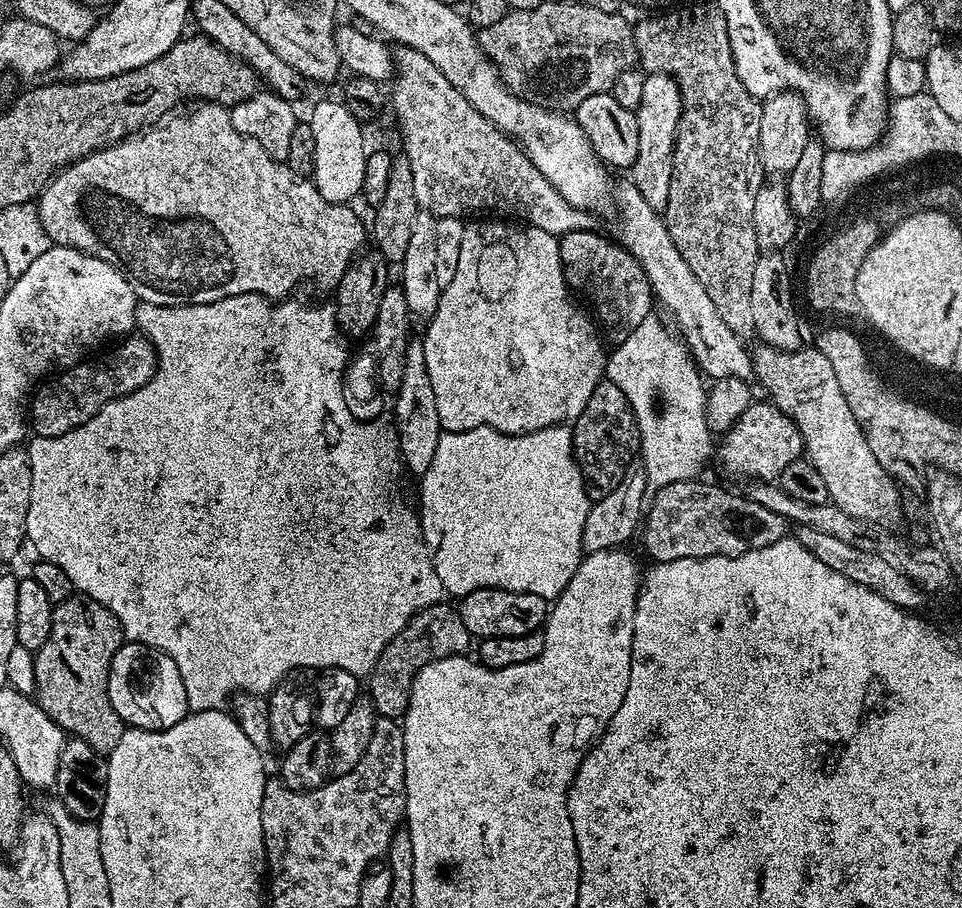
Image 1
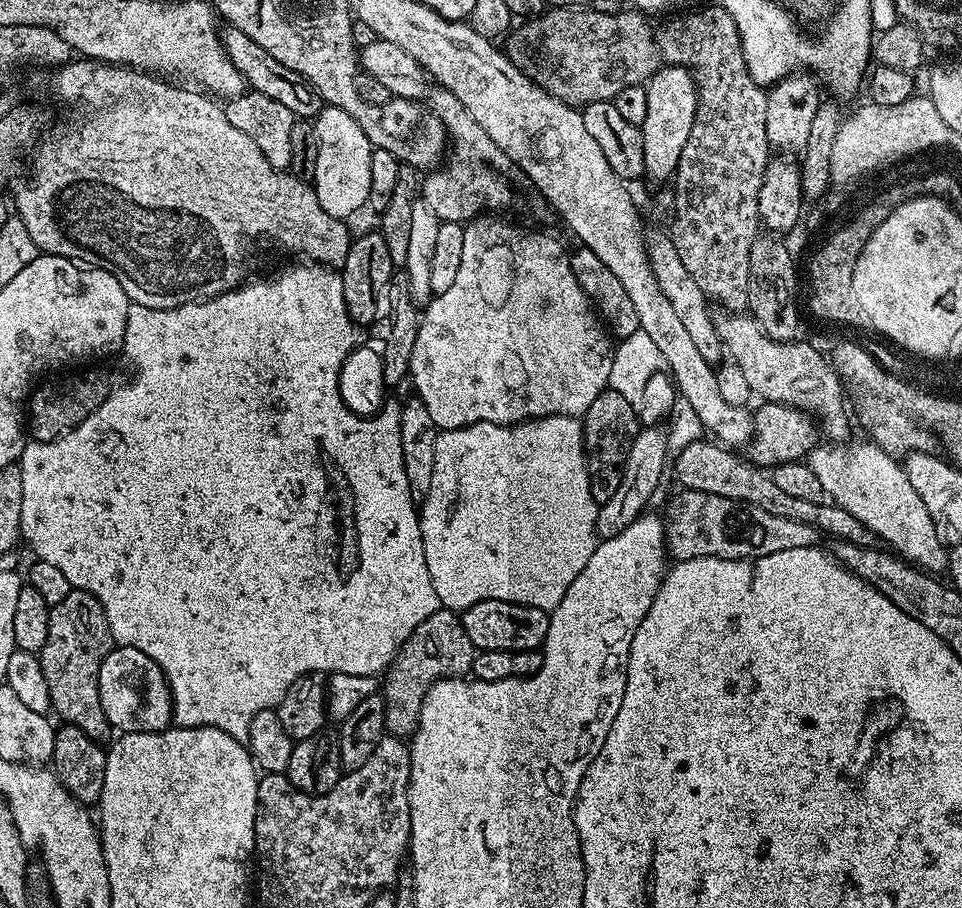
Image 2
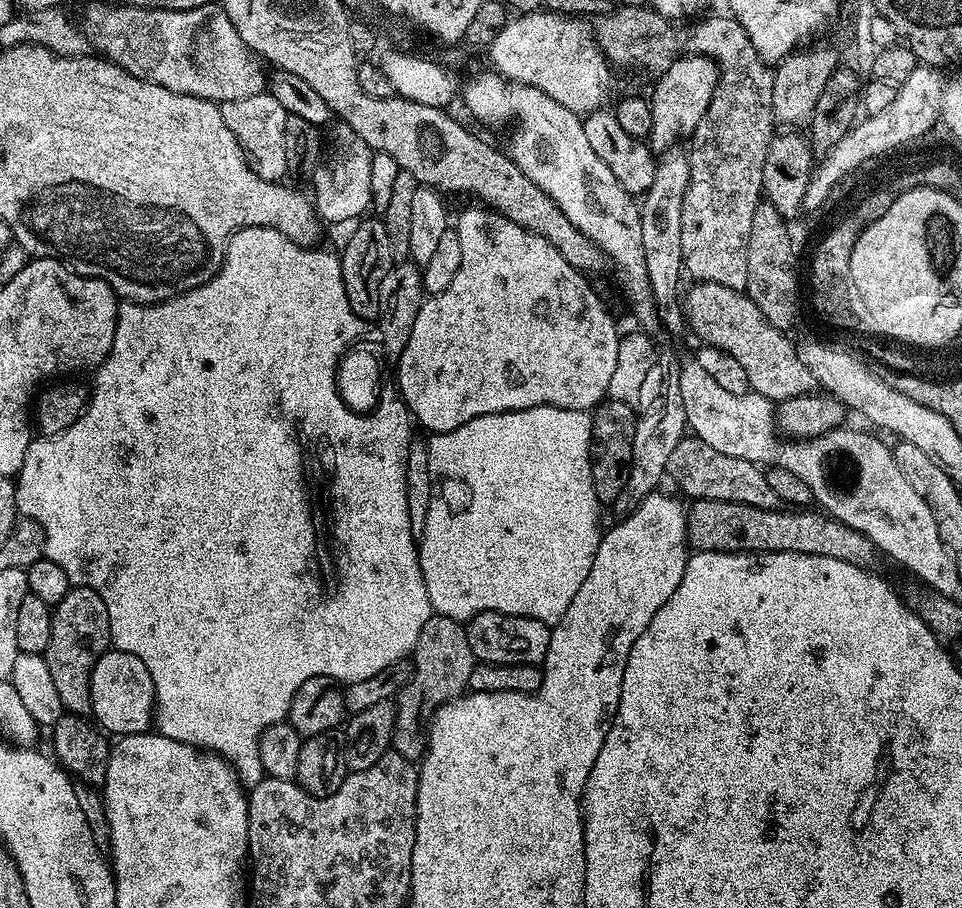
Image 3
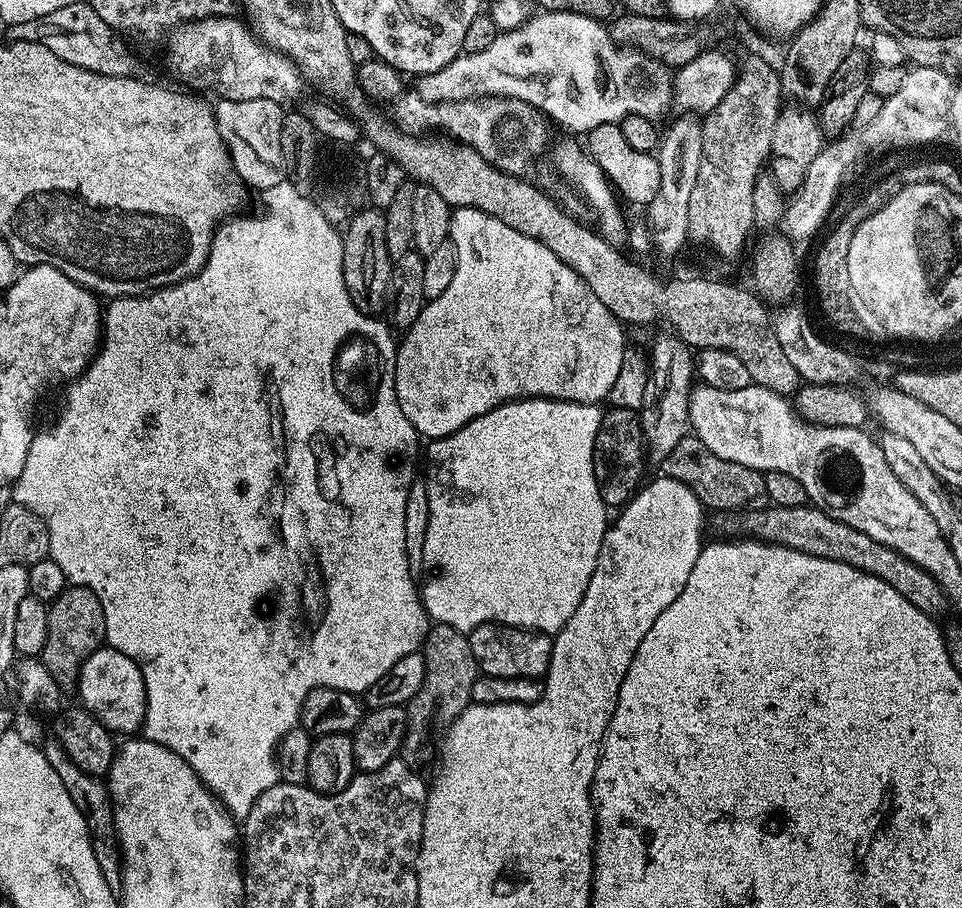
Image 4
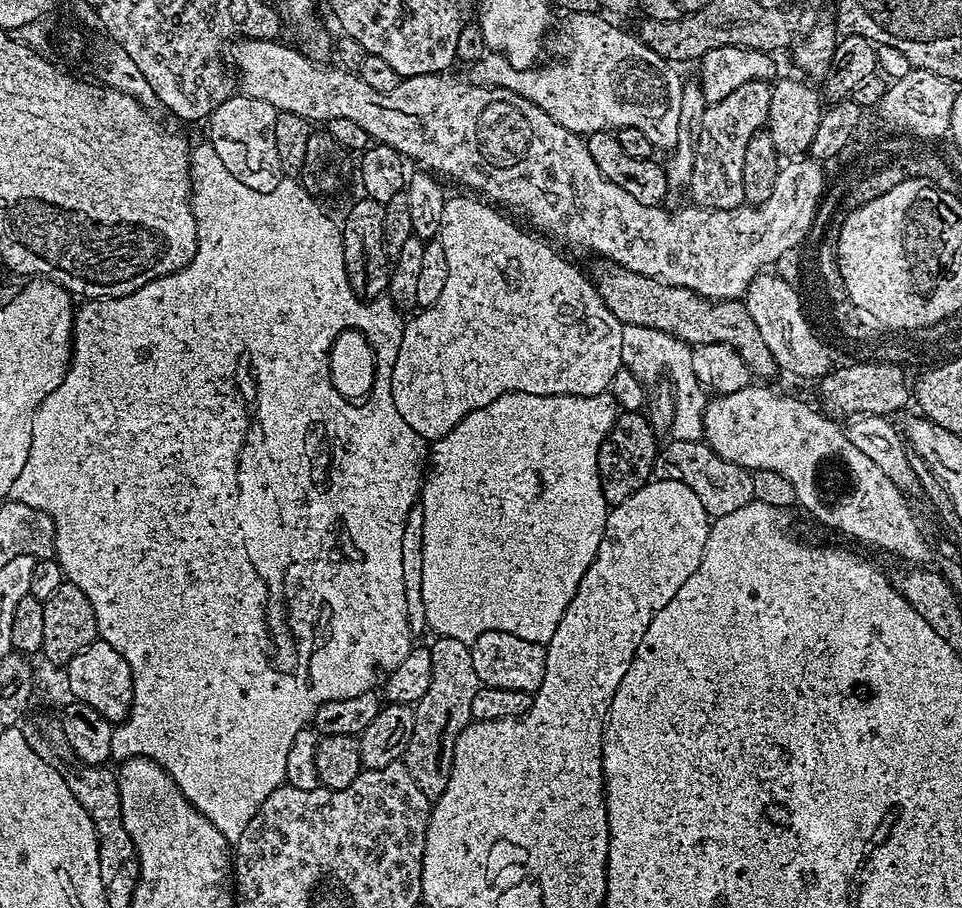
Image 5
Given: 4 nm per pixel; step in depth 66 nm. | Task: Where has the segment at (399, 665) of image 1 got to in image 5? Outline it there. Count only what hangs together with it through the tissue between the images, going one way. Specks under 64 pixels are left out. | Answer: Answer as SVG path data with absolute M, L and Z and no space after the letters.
M445 636L433 639L432 678L430 690L422 694L422 698L414 706L416 725L414 738L410 738L410 746L406 750L403 763L410 770L410 778L418 782L418 790L435 801L447 788L452 773L452 759L456 739L465 726L471 724L474 694L481 688L478 674L474 671L474 658L469 645L458 642L456 638Z

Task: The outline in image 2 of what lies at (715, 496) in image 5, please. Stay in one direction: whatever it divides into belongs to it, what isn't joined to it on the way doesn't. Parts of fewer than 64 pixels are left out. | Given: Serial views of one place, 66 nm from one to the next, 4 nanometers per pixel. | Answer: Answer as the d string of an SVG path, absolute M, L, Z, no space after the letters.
M698 439L689 448L679 453L676 480L680 483L681 489L689 488L706 494L718 494L718 498L746 502L750 506L758 506L758 510L766 510L769 514L774 514L774 518L794 518L794 522L806 522L814 526L817 533L824 535L825 532L828 538L854 542L864 548L871 548L877 543L878 537L846 510L831 502L805 502L803 498L793 498L790 494L785 494L774 483L769 469L753 464L743 455L735 456L732 453L735 451L729 450L719 442L707 439Z

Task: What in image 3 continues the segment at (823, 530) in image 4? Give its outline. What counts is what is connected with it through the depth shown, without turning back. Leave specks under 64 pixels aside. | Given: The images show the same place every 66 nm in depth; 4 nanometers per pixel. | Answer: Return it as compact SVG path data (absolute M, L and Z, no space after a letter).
M692 500L688 513L688 542L697 552L793 552L838 558L850 566L875 569L882 553L866 534L823 511L755 508L738 502Z

